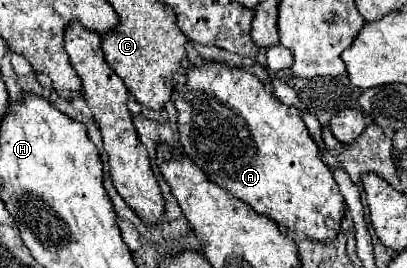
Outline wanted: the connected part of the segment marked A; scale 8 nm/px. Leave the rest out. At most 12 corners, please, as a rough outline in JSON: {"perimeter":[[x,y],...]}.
{"perimeter":[[190,66],[180,144],[214,184],[310,240],[346,204],[296,108]]}

